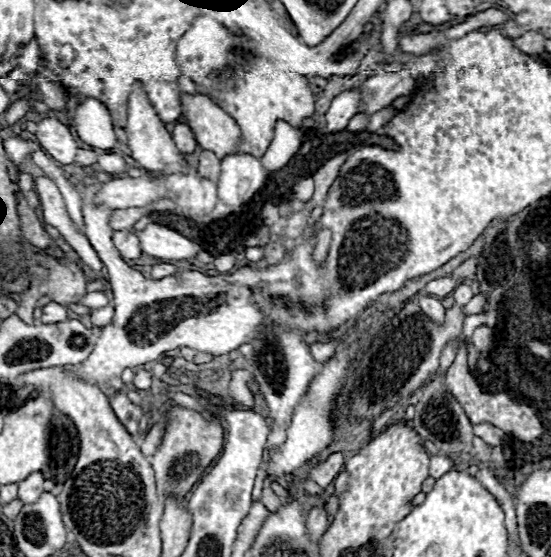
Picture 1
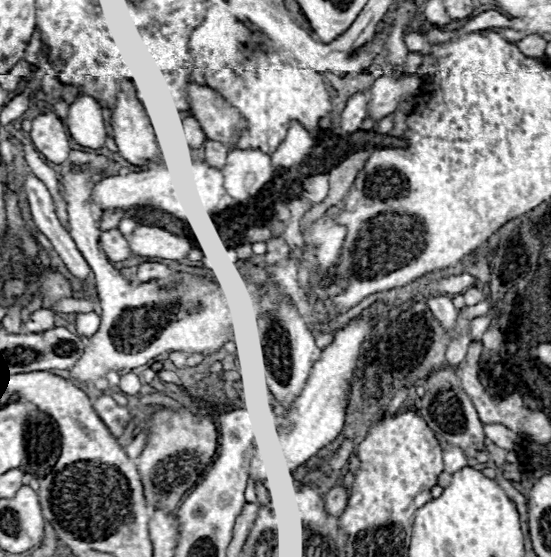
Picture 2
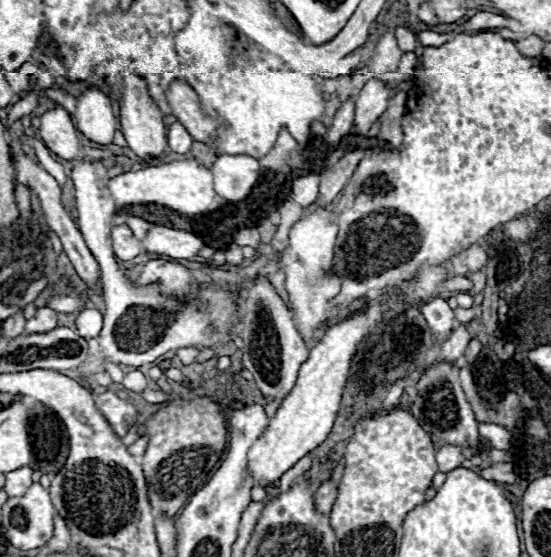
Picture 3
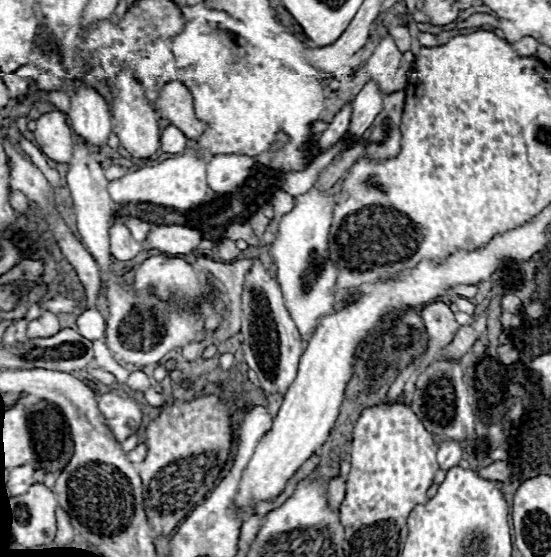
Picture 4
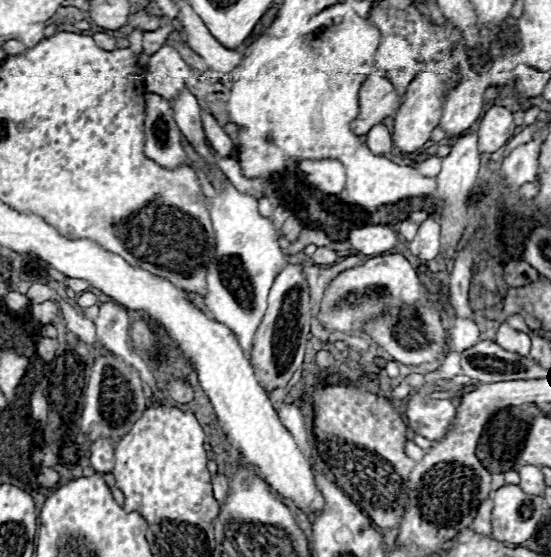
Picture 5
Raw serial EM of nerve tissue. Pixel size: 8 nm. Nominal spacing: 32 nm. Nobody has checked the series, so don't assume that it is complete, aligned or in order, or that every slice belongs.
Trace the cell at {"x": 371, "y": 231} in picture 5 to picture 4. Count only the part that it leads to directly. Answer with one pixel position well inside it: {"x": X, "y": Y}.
{"x": 172, "y": 240}

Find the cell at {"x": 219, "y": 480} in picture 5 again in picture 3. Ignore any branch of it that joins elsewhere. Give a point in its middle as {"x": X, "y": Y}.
{"x": 325, "y": 496}

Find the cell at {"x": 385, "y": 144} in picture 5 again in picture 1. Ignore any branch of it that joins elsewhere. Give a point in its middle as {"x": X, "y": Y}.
{"x": 182, "y": 136}

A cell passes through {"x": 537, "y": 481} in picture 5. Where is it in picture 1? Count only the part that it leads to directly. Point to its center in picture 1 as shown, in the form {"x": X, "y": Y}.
{"x": 28, "y": 490}

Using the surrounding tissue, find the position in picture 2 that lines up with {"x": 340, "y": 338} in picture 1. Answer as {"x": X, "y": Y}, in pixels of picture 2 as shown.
{"x": 342, "y": 327}

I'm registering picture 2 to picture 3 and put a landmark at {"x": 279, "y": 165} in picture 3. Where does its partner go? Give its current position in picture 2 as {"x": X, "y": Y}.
{"x": 290, "y": 162}

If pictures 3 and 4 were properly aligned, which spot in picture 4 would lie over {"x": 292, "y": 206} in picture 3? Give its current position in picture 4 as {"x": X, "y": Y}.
{"x": 284, "y": 199}

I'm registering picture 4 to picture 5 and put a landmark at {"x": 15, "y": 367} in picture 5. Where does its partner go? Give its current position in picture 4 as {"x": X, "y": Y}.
{"x": 540, "y": 370}

